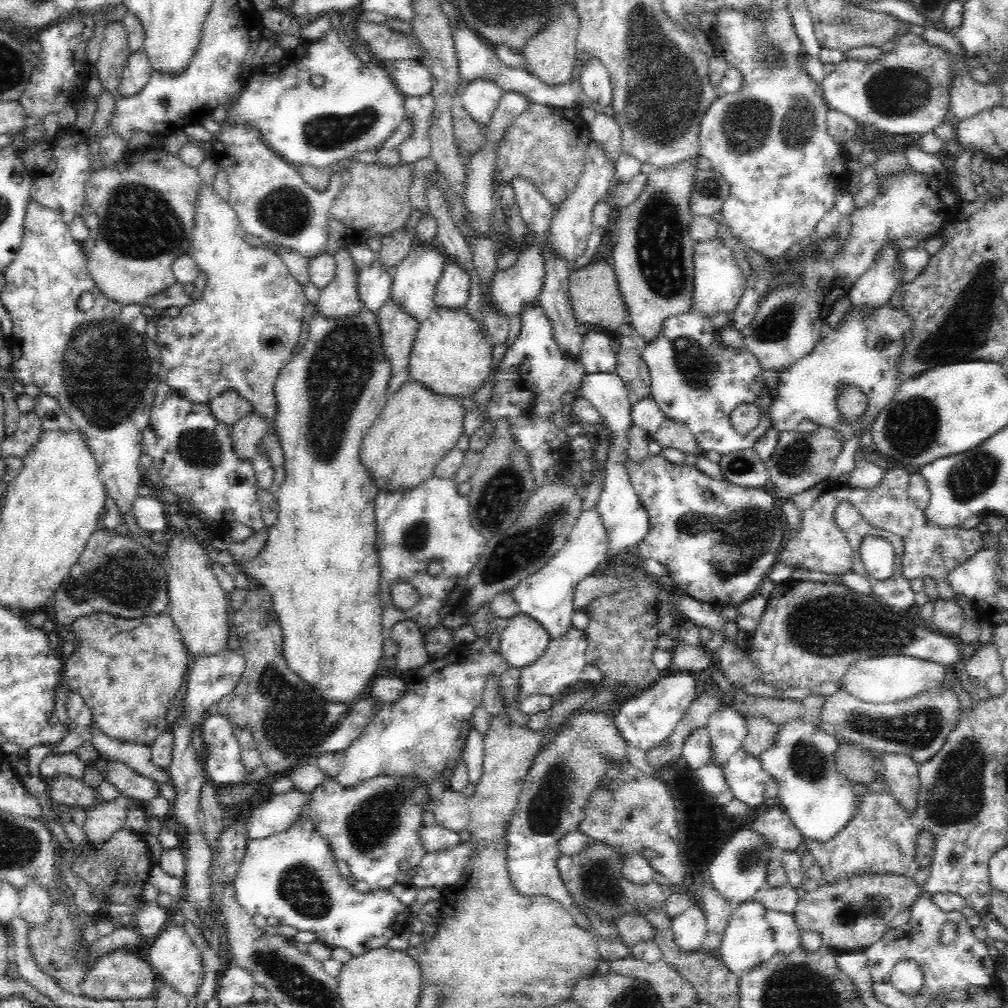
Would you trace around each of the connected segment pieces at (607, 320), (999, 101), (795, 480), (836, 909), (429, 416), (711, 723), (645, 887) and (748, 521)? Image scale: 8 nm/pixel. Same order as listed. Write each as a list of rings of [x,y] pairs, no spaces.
[[[608,258],[590,262],[586,268],[580,270],[572,270],[570,274],[570,302],[572,302],[572,310],[578,322],[584,324],[592,324],[596,326],[596,330],[616,330],[620,324],[628,322],[628,306],[620,294],[620,284],[616,278],[616,272],[612,268],[612,264],[608,262]]]
[[[956,78],[952,88],[952,122],[964,122],[972,120],[974,116],[992,110],[1002,108],[1006,96],[1002,94],[1000,86],[982,86],[974,82],[972,78]]]
[[[816,426],[816,430],[810,432],[798,432],[798,430],[780,432],[772,458],[766,462],[768,478],[782,492],[782,496],[808,492],[818,482],[828,480],[832,466],[836,464],[836,458],[842,454],[844,446],[846,442],[842,442],[842,434],[828,426]]]
[[[894,874],[856,876],[836,884],[820,884],[818,890],[800,896],[800,902],[794,910],[794,918],[800,930],[818,930],[826,948],[838,954],[860,954],[866,952],[866,948],[870,948],[878,940],[884,940],[884,936],[888,936],[890,932],[890,920],[906,908],[910,910],[924,894],[934,900],[934,894],[928,894],[924,886],[914,882],[914,878]]]
[[[408,380],[388,398],[380,416],[372,422],[360,448],[360,460],[380,488],[388,484],[390,492],[412,490],[434,478],[436,464],[456,448],[458,438],[464,434],[464,416],[462,398],[436,394],[420,382]]]
[[[722,706],[708,718],[706,730],[712,738],[712,764],[724,766],[742,750],[748,738],[748,718],[732,706]]]
[[[588,838],[586,846],[578,854],[574,854],[570,858],[560,858],[558,870],[564,880],[564,886],[568,888],[574,904],[578,906],[578,910],[584,916],[592,916],[600,922],[612,924],[612,928],[616,928],[614,926],[616,920],[626,914],[638,914],[644,918],[652,910],[664,912],[670,896],[676,892],[668,882],[658,884],[658,882],[650,880],[646,884],[634,884],[624,874],[622,852],[618,852],[612,846],[608,846],[606,842],[594,840],[594,838]]]
[[[652,454],[642,462],[626,458],[624,470],[650,518],[650,528],[634,548],[634,554],[638,554],[642,560],[654,558],[656,562],[660,562],[678,590],[694,596],[704,604],[714,604],[720,608],[740,606],[742,602],[752,600],[760,594],[762,582],[768,580],[768,574],[778,564],[786,540],[780,526],[780,510],[778,504],[774,504],[772,496],[768,496],[760,488],[742,488],[738,484],[712,480],[710,476],[700,472],[698,466],[678,466],[664,460],[662,456]]]

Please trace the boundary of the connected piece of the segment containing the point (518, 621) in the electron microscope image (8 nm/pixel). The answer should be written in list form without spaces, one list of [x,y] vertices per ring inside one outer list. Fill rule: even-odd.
[[[518,614],[502,632],[498,652],[512,668],[526,668],[546,654],[550,642],[552,638],[542,624]]]

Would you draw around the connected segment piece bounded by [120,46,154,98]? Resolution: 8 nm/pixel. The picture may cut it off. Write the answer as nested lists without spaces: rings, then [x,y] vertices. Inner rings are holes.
[[[144,46],[136,52],[130,52],[130,58],[128,58],[128,64],[124,70],[124,80],[120,84],[120,98],[140,92],[148,84],[152,72],[154,72],[154,68],[148,60]]]

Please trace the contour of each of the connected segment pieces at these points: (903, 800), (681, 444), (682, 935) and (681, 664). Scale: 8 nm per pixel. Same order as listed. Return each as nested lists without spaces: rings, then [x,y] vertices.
[[[886,754],[880,758],[884,762],[880,780],[886,784],[888,792],[898,800],[902,810],[914,816],[918,810],[918,796],[920,796],[920,780],[918,780],[920,764],[904,754],[892,754],[892,756]]]
[[[664,420],[660,430],[652,438],[654,438],[654,442],[660,444],[660,448],[674,448],[674,450],[684,452],[686,456],[692,452],[702,454],[696,444],[696,438],[688,430],[688,426],[676,422],[676,420]]]
[[[696,902],[690,906],[684,914],[672,918],[672,932],[674,932],[674,942],[686,952],[694,952],[702,948],[702,942],[706,940],[706,912],[700,908]]]
[[[676,642],[672,648],[672,666],[678,672],[690,672],[698,674],[710,666],[714,666],[714,658],[702,648],[702,646],[692,646],[684,642]]]

